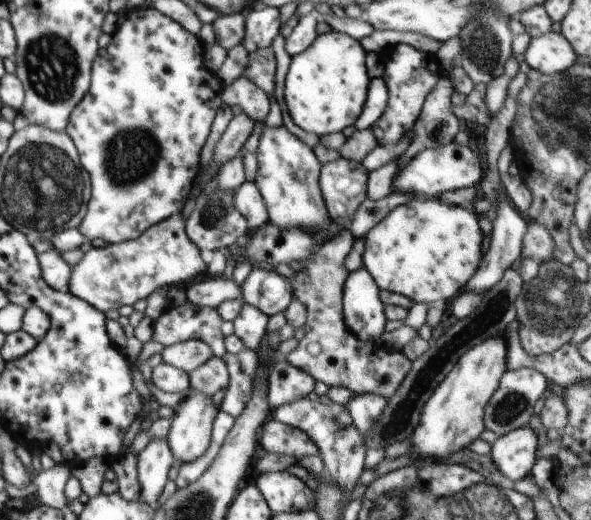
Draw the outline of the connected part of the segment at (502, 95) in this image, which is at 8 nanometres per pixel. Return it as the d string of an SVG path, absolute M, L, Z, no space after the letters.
M513 56L506 62L505 70L498 73L498 76L486 84L486 94L484 95L484 104L488 108L490 114L490 122L492 118L500 112L500 108L504 106L506 96L508 96L508 86L512 82L512 78L519 73L519 63Z

